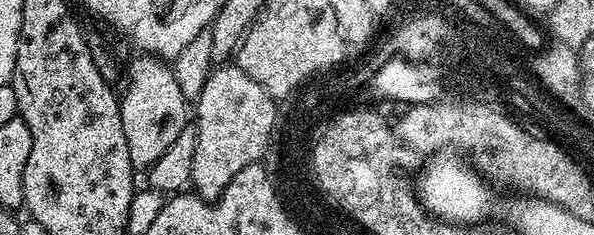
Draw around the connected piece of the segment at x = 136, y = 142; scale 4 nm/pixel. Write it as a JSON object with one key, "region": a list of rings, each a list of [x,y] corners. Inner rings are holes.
{"region":[[[137,56],[129,66],[129,83],[120,95],[123,136],[127,136],[127,152],[131,152],[134,171],[145,172],[171,147],[179,132],[187,125],[187,100],[179,92],[172,69],[157,56]]]}

